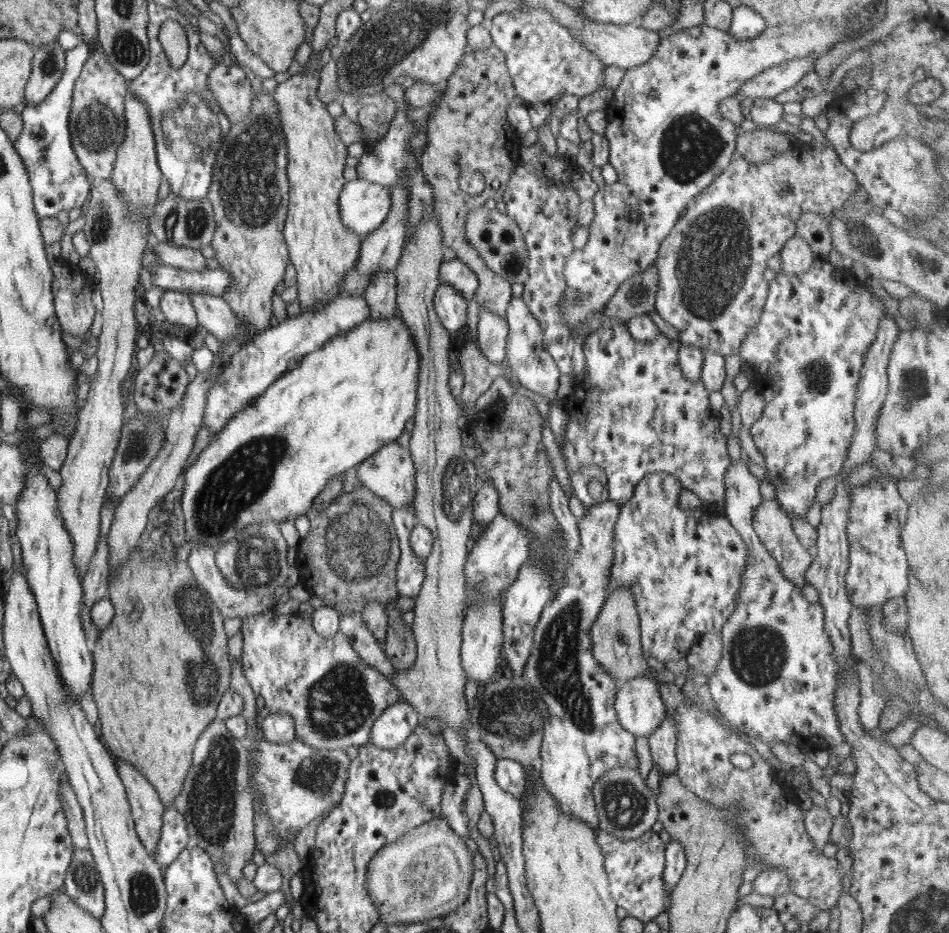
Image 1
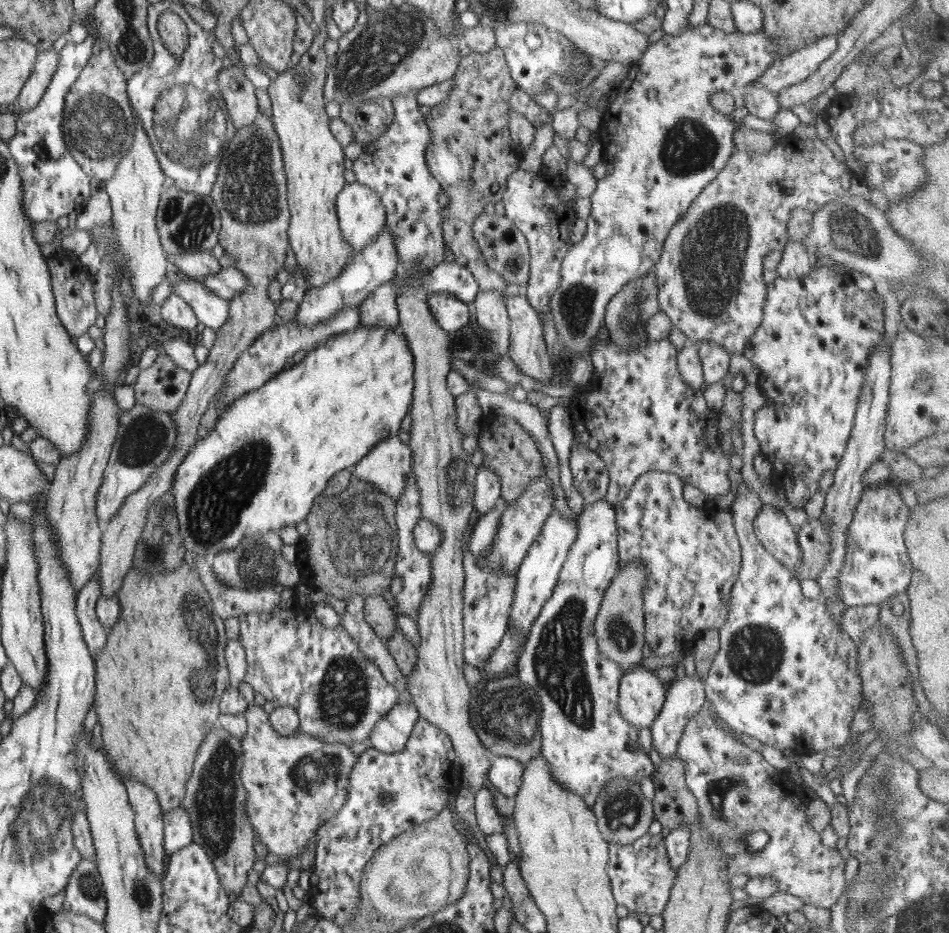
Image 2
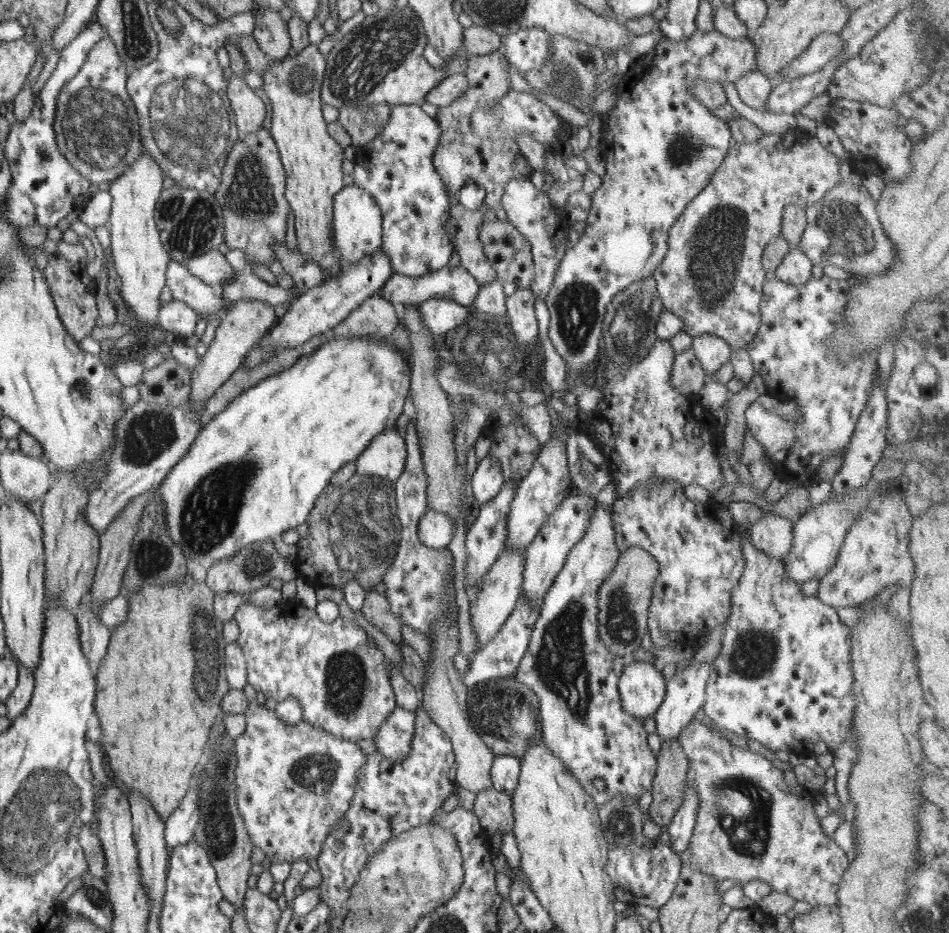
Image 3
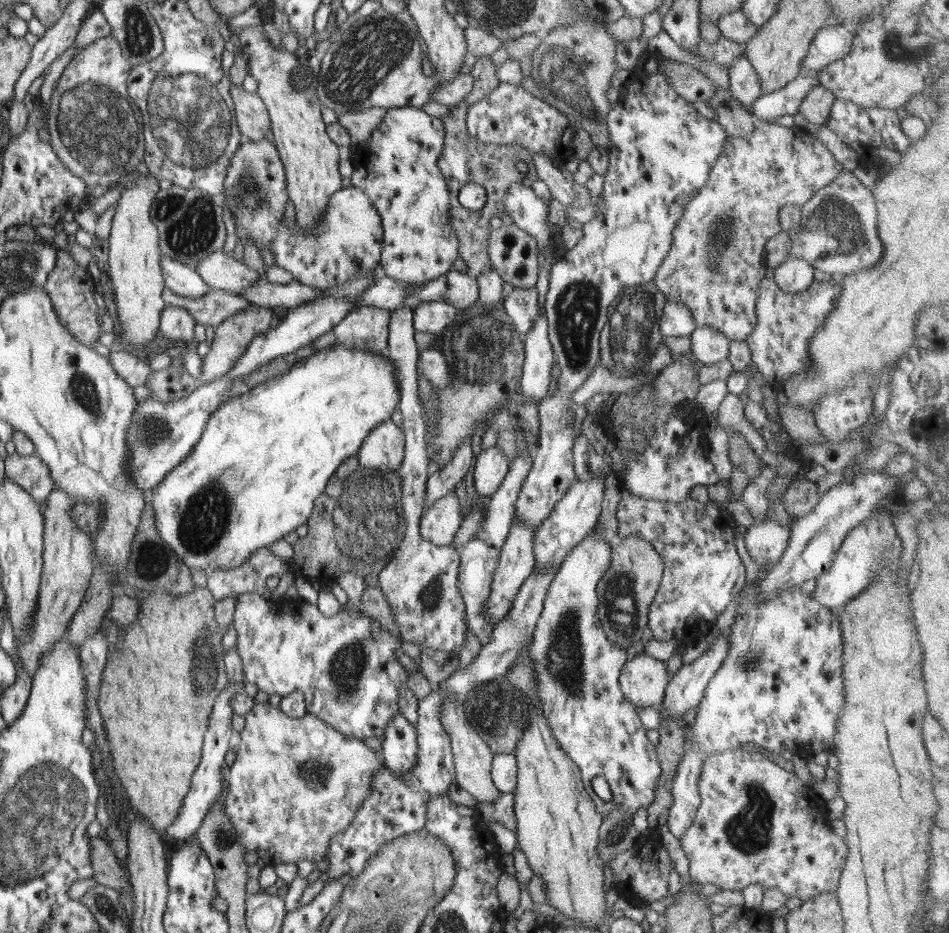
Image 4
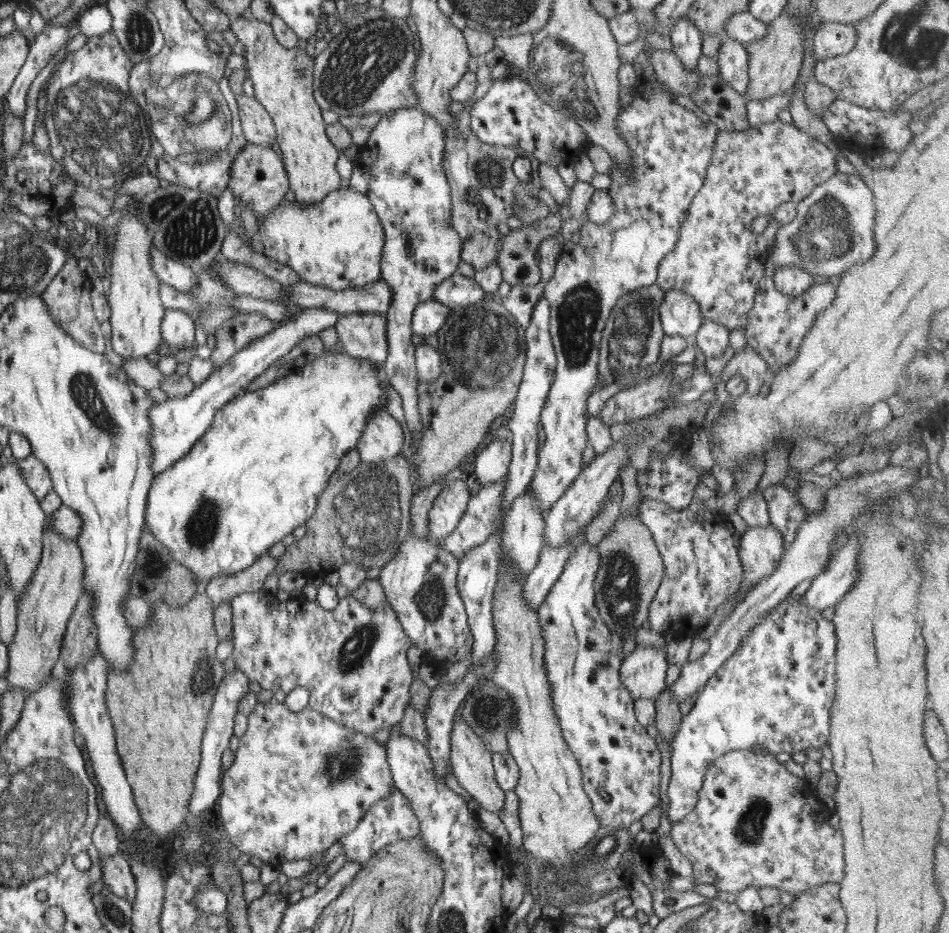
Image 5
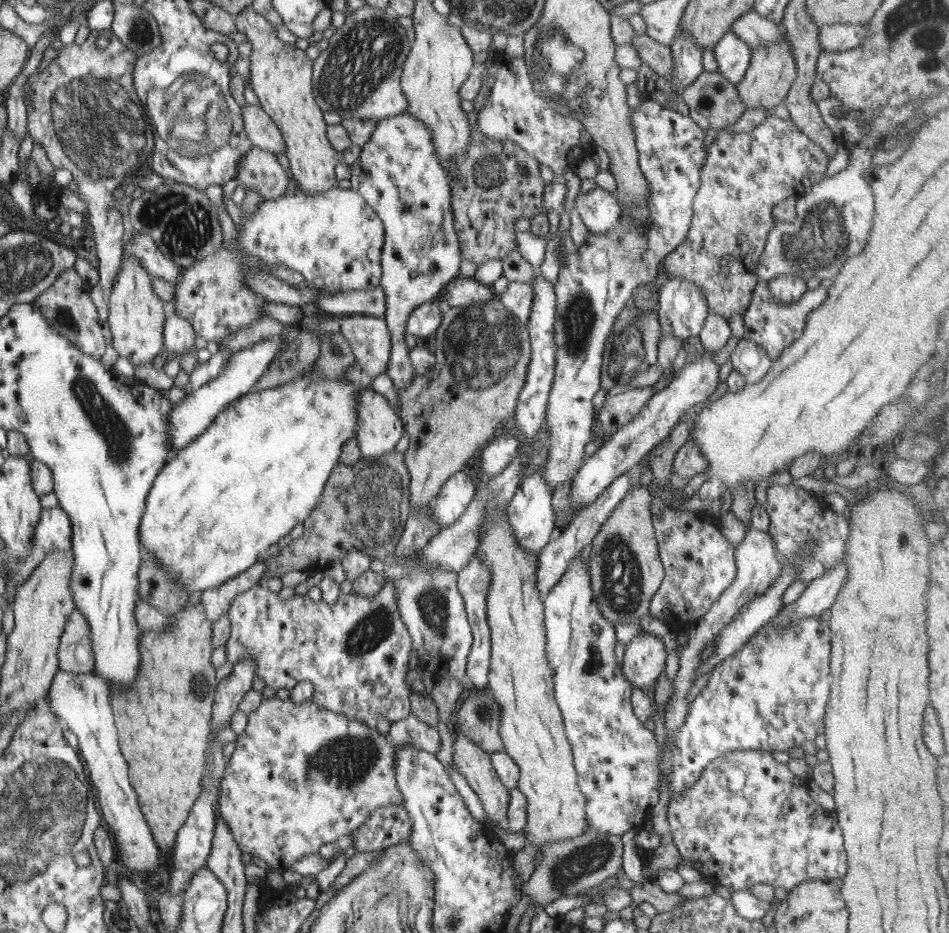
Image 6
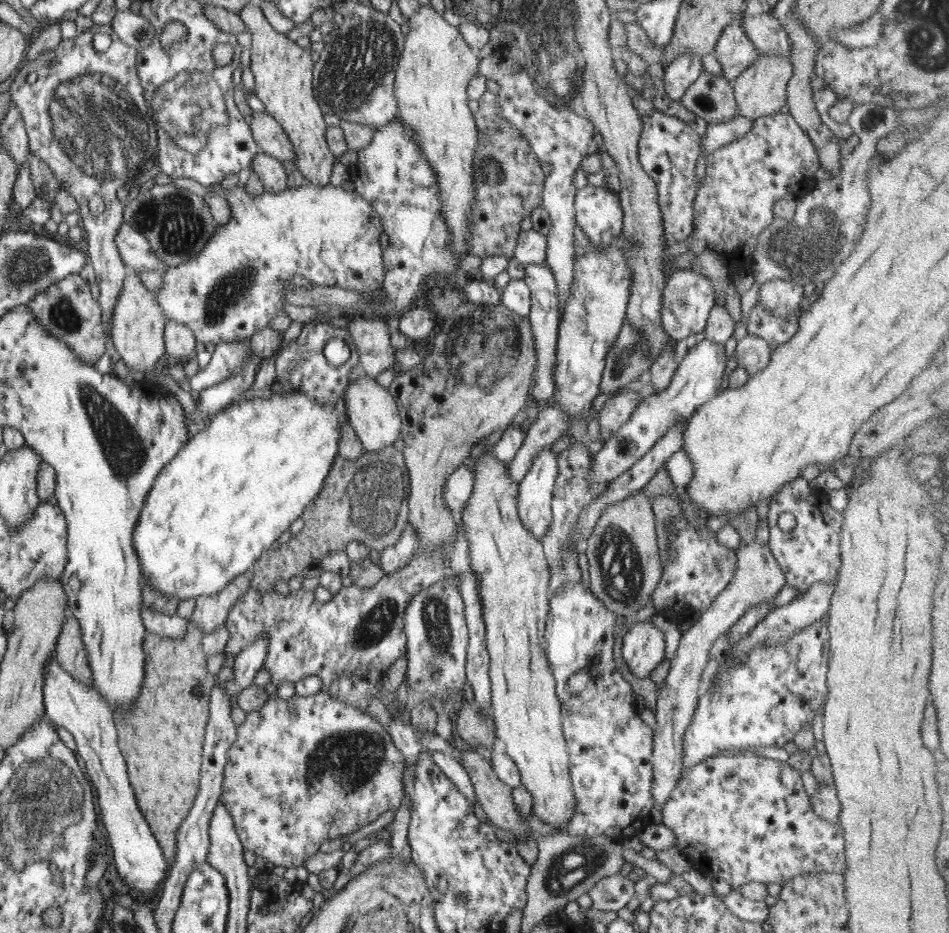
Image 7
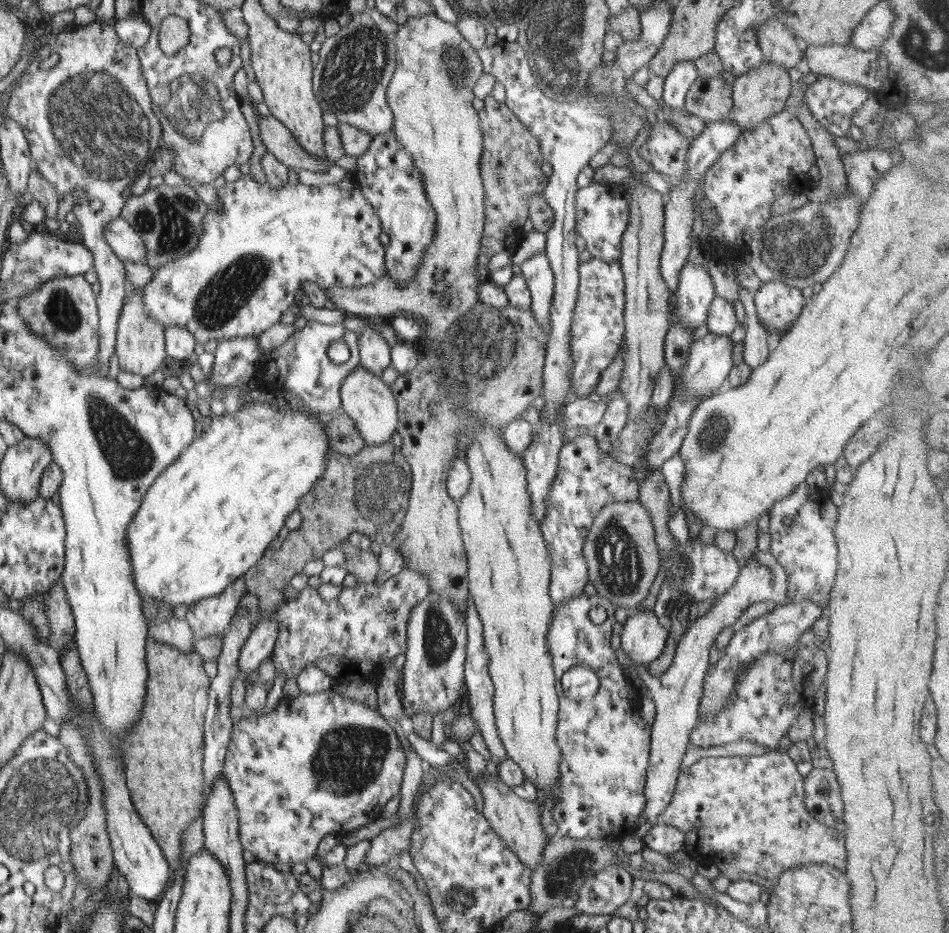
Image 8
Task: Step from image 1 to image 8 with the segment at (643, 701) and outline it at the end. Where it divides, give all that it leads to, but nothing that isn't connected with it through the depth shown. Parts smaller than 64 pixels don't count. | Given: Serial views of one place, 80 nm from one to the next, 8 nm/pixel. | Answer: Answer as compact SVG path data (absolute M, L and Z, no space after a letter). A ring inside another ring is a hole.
M636 610L623 623L621 655L633 667L646 666L662 654L669 629L653 612Z

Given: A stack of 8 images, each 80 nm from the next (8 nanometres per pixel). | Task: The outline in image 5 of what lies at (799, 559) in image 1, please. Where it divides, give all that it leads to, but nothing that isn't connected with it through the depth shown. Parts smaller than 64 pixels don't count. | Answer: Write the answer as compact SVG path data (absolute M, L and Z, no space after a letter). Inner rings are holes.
M772 525L747 527L738 540L739 557L743 566L743 579L738 592L752 589L770 576L785 553L784 539Z

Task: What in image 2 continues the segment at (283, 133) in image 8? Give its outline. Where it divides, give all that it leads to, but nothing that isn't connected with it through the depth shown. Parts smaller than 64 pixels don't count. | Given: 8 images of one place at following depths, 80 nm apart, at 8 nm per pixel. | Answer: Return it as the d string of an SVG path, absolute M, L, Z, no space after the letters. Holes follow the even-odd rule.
M224 67L217 83L227 106L229 122L236 129L250 126L259 113L258 100L254 84L244 75L244 67Z

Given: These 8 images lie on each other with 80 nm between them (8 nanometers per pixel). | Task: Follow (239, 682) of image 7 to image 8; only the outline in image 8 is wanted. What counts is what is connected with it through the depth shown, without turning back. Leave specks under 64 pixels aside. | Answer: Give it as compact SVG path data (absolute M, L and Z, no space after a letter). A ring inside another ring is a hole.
M262 620L251 630L239 656L239 669L244 678L273 654L278 635L278 620Z

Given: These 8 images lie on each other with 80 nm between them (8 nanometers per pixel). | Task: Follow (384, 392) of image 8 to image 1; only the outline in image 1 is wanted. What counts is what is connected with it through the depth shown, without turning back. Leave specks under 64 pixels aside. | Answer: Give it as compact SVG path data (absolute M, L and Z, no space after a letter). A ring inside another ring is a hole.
M397 441L381 446L370 458L357 467L357 478L362 486L368 487L374 494L390 503L393 509L412 505L415 498L416 470L409 448L404 448Z

